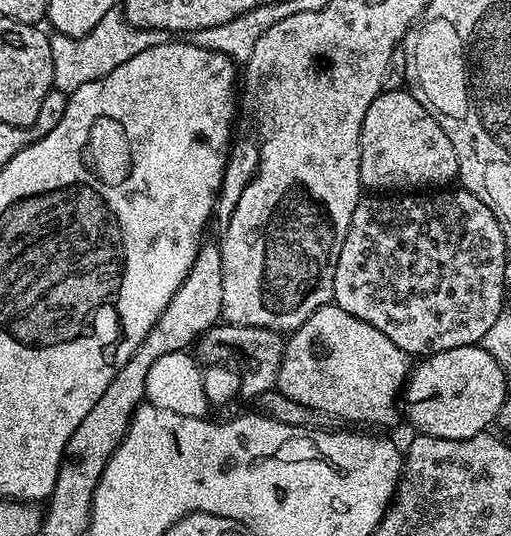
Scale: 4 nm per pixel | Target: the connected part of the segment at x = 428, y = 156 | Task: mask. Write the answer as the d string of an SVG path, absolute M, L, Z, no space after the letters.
M383 90L368 106L368 114L364 114L362 127L362 149L360 150L360 182L363 189L374 194L406 194L411 190L438 190L452 180L458 180L458 159L456 150L452 150L452 142L448 142L448 134L416 102L406 90Z

